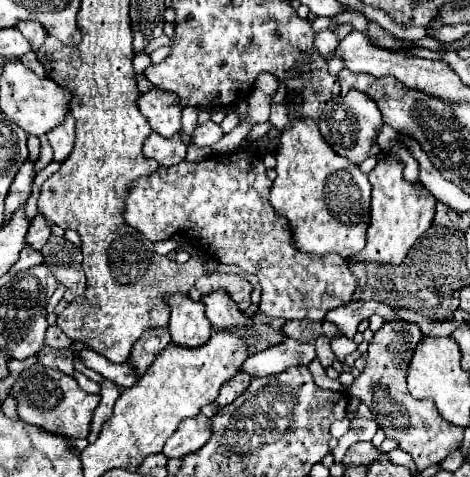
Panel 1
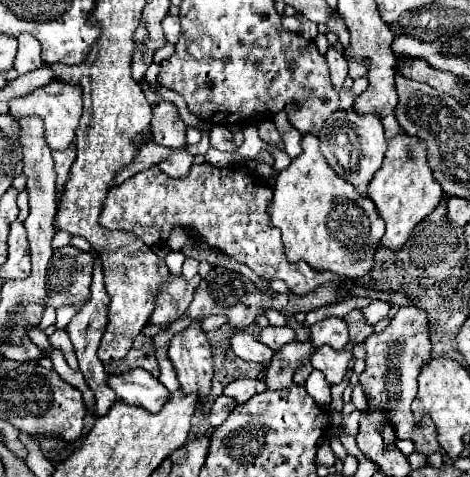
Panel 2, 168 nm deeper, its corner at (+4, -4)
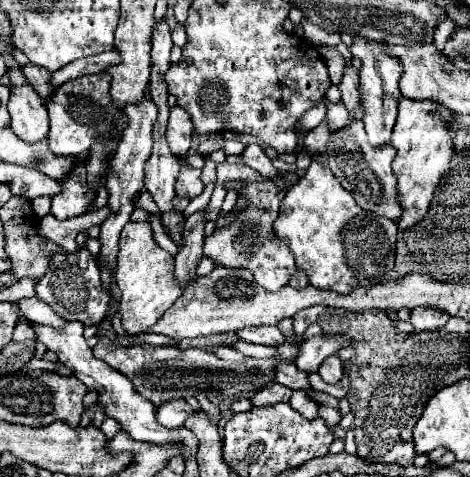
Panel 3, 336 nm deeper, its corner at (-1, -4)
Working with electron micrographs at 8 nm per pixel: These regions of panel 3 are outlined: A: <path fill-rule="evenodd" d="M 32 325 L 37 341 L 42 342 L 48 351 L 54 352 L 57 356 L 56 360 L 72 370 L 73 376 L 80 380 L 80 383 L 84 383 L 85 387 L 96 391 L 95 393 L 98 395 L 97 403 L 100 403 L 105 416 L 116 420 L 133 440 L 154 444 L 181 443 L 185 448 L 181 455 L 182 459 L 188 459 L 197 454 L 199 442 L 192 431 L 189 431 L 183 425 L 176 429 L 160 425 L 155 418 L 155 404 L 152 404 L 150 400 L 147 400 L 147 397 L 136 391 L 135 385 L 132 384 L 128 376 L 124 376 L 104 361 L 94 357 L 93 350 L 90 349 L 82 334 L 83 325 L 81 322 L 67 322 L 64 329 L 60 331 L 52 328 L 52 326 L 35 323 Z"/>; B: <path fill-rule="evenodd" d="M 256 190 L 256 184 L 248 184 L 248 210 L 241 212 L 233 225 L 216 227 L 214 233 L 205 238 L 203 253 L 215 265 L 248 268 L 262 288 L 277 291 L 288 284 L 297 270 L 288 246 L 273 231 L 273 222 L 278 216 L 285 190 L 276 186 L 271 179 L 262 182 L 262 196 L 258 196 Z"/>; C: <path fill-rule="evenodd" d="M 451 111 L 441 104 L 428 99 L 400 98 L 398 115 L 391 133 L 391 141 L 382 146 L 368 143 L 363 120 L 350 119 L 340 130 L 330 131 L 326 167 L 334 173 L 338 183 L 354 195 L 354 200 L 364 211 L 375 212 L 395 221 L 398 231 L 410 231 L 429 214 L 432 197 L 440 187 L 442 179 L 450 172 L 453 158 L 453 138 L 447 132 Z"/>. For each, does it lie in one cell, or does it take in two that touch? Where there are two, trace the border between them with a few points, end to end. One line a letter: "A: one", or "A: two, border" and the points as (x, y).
A: one
B: one
C: two, border (390, 141), (394, 149), (390, 167), (395, 178), (395, 202), (400, 209), (395, 221)

